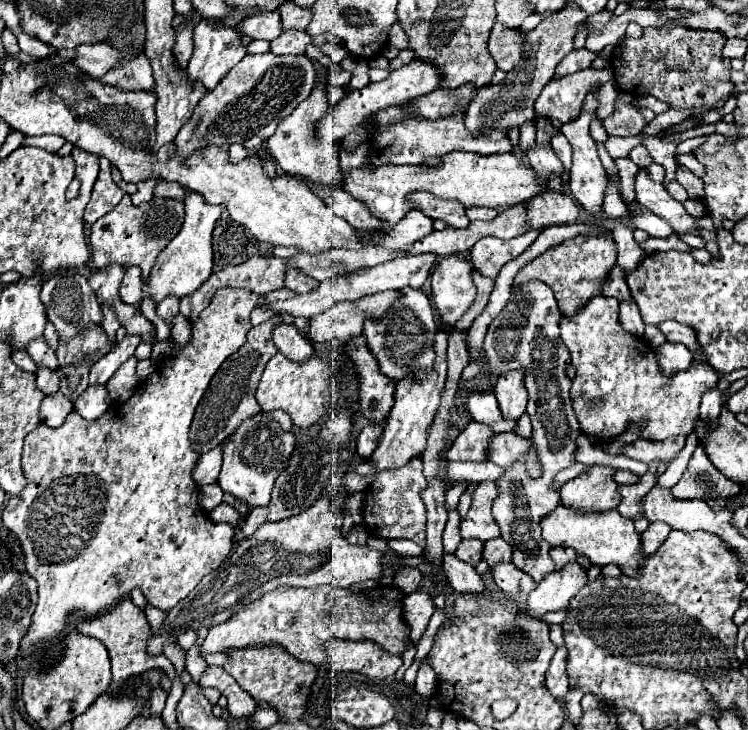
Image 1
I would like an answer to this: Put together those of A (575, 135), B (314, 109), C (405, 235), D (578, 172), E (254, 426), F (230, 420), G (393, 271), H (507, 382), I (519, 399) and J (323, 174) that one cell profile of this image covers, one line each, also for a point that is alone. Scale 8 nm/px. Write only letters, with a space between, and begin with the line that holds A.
A D
B J
C
E
F
G
H I

